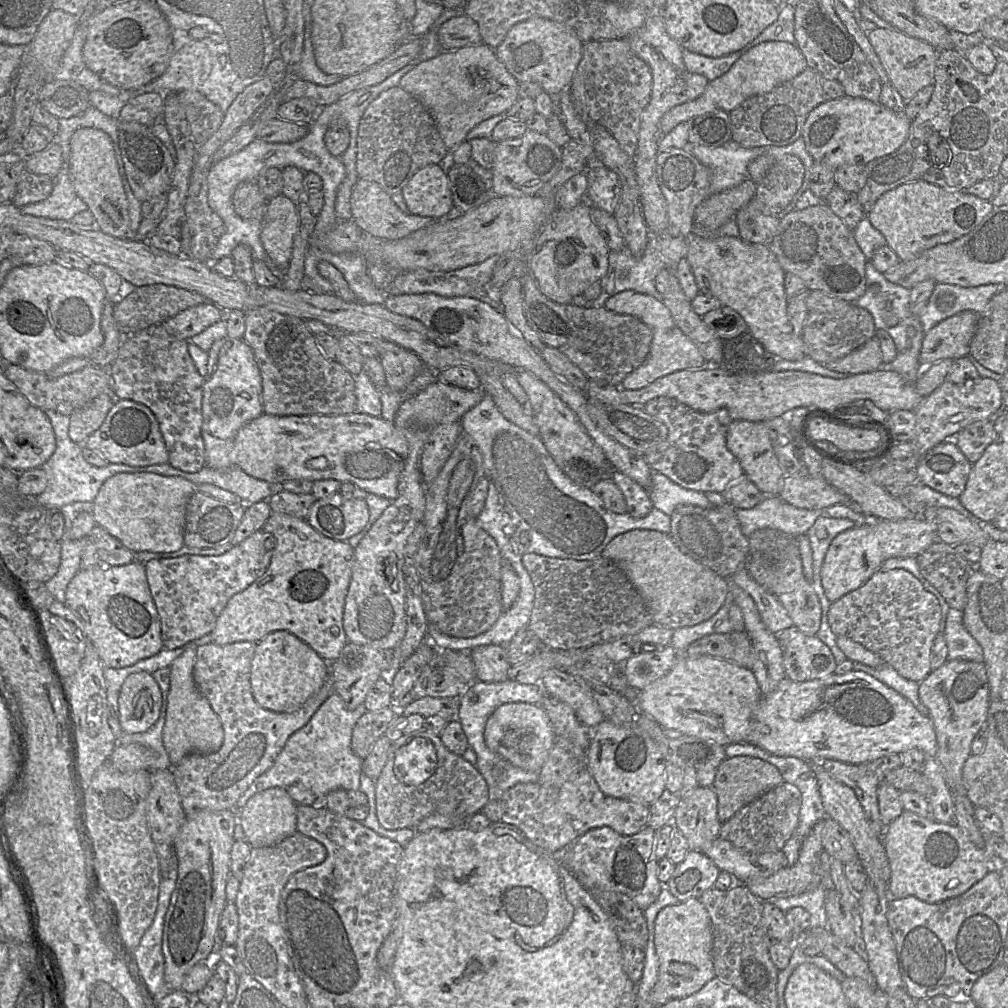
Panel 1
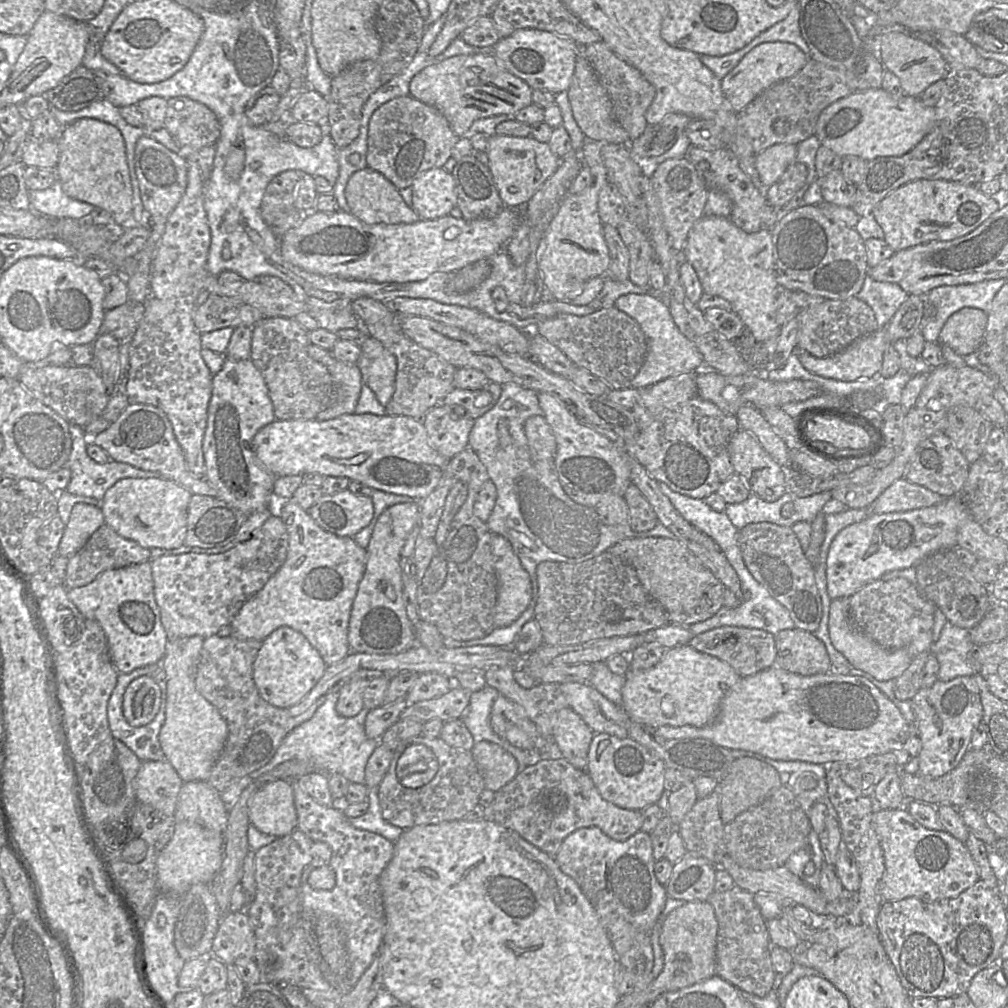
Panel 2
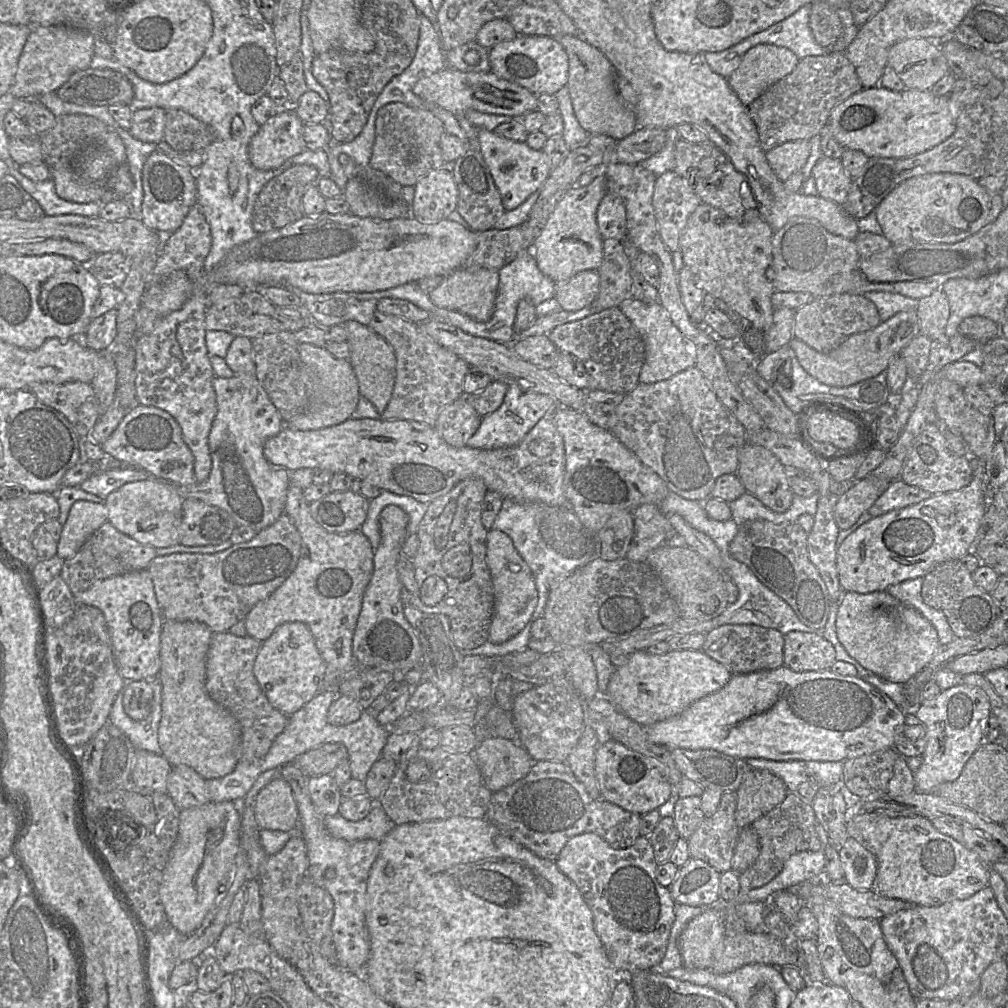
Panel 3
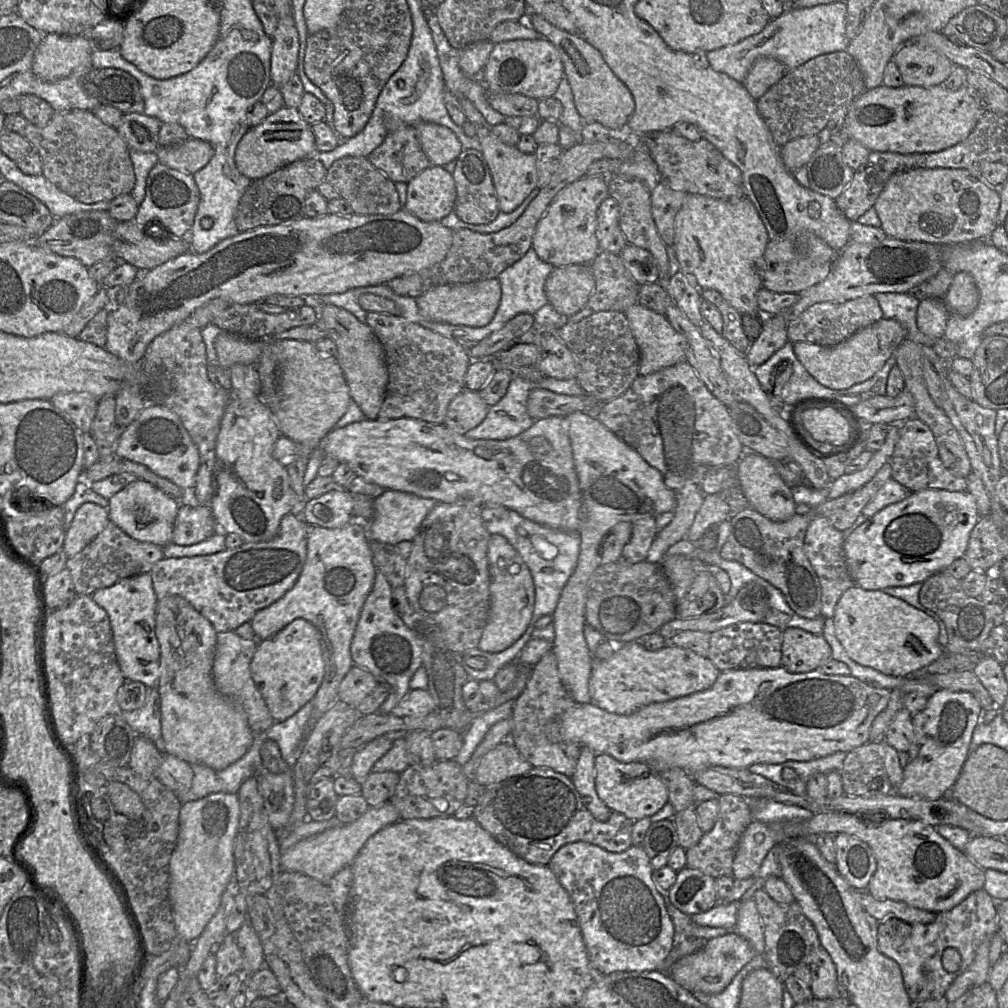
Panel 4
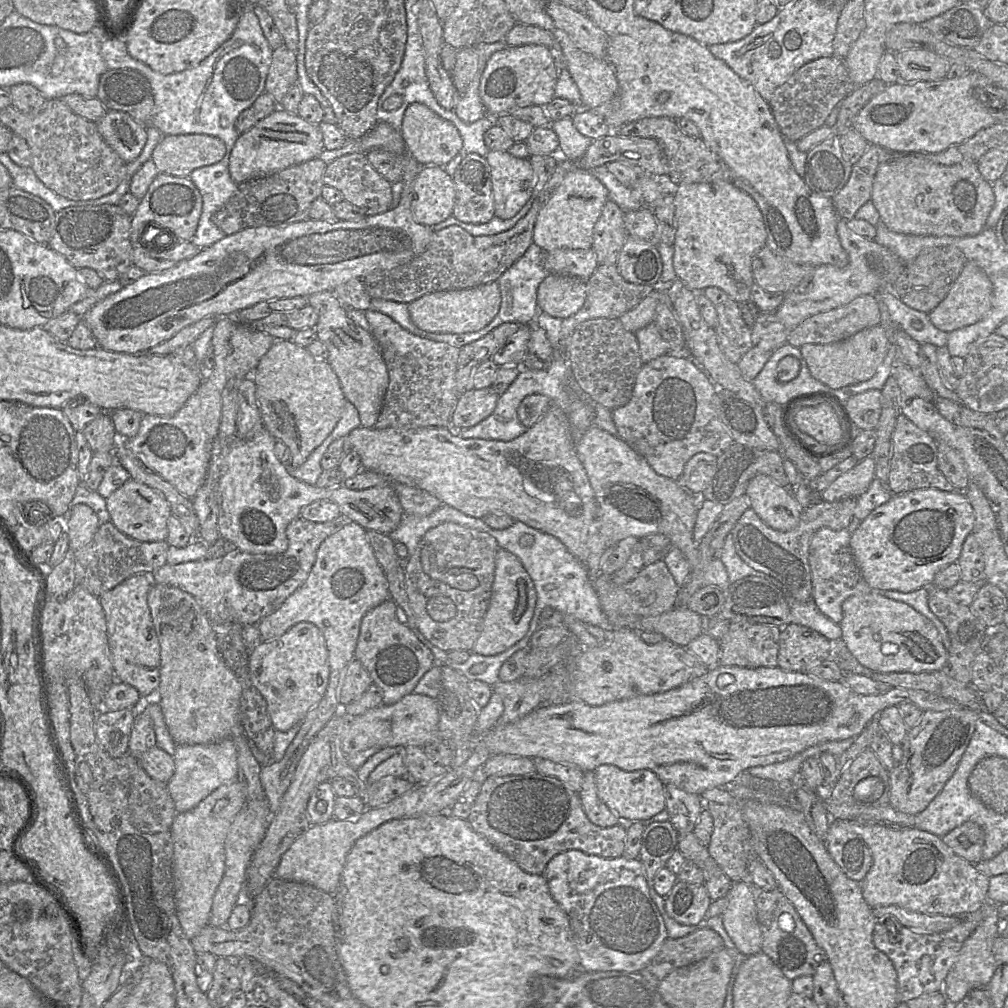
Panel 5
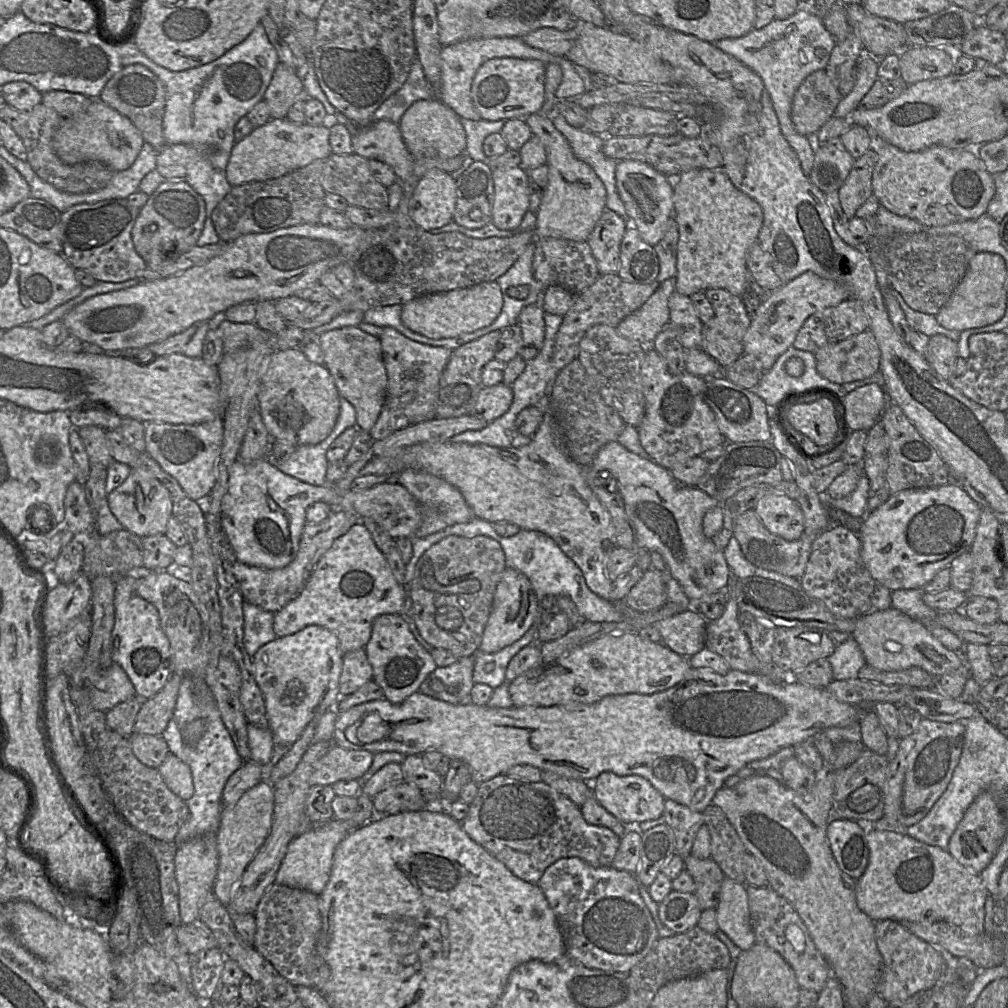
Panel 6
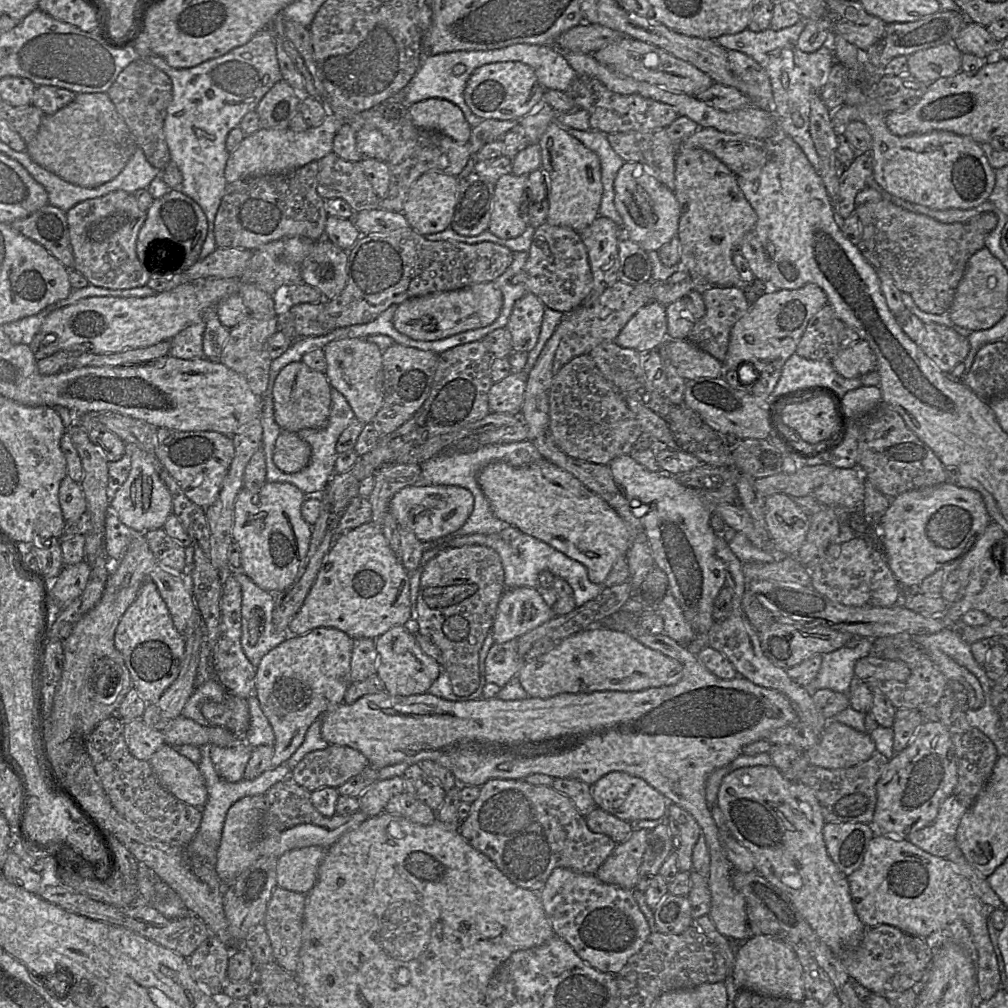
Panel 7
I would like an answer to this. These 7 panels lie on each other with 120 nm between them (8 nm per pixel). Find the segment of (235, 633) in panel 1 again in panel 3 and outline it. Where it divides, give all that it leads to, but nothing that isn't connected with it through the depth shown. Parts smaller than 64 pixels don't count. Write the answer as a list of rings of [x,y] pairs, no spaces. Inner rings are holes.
[[[290,485],[285,502],[284,513],[288,515],[301,537],[301,550],[297,566],[293,573],[267,598],[259,601],[244,619],[247,635],[260,642],[267,640],[277,627],[288,622],[306,624],[314,639],[316,647],[326,664],[324,676],[325,688],[321,691],[337,691],[343,676],[353,669],[355,660],[352,652],[352,639],[362,607],[364,591],[372,577],[374,549],[360,529],[345,534],[326,531],[312,517],[309,503],[303,495],[303,489]]]

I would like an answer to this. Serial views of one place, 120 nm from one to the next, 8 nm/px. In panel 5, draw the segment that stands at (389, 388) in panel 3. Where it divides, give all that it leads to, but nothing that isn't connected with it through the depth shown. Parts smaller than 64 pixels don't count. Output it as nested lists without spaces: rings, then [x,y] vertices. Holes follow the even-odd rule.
[[[322,291],[307,296],[307,303],[318,314],[317,340],[328,349],[327,362],[339,379],[347,401],[357,409],[364,428],[373,428],[381,412],[389,376],[380,346],[370,331],[357,325],[348,315],[339,298],[332,291]]]

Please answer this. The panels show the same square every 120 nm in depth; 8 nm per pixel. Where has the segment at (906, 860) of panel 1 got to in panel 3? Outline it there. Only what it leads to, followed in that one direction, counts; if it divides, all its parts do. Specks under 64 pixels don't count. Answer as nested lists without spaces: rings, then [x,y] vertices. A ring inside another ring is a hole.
[[[849,805],[846,806],[845,823],[848,837],[857,839],[876,857],[877,871],[872,889],[882,897],[935,907],[967,899],[989,883],[988,865],[963,843],[937,831],[923,816],[887,815],[852,809]]]

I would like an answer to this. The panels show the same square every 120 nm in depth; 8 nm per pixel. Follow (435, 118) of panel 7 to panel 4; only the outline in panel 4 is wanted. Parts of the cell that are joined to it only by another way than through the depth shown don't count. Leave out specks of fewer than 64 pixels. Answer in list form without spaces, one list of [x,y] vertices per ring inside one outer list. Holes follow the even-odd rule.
[[[422,122],[415,126],[418,140],[432,166],[444,166],[457,160],[463,146],[453,131],[445,126]]]

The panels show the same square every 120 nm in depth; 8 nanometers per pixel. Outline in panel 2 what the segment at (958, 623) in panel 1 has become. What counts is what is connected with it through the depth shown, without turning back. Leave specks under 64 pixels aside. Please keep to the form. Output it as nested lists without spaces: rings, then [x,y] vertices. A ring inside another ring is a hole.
[[[946,622],[940,639],[930,649],[939,663],[938,680],[947,682],[981,673],[983,667],[974,660],[977,646],[972,643],[969,631]]]

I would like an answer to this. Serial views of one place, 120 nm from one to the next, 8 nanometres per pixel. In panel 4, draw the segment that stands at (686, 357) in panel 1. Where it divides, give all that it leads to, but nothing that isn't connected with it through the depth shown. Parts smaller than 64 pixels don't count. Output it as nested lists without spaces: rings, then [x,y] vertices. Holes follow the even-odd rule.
[[[639,303],[632,305],[624,313],[640,350],[639,375],[648,375],[685,360],[684,338],[671,326],[665,315],[658,314]]]

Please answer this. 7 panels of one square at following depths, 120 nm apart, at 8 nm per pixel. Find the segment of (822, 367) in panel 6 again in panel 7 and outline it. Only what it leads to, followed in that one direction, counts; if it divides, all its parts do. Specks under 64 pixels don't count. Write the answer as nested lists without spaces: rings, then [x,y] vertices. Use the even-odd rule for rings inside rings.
[[[861,339],[841,350],[830,362],[846,379],[860,378],[876,369],[876,356],[869,344]]]

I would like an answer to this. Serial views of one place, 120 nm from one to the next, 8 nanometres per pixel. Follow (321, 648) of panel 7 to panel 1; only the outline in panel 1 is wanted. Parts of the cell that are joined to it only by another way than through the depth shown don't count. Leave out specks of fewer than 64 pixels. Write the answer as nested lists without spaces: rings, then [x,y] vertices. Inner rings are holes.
[[[286,630],[268,634],[256,644],[251,664],[251,689],[263,708],[283,713],[300,708],[329,679],[329,663]]]

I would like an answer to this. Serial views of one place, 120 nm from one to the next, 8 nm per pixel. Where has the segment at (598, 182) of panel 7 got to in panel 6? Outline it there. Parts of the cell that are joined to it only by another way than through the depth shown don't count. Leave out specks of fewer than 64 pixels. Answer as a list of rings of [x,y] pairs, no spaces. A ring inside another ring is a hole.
[[[535,113],[526,117],[525,122],[533,136],[542,142],[547,153],[548,185],[536,213],[536,238],[587,242],[607,208],[607,191],[603,182],[588,164],[575,156],[566,138],[553,125],[550,116]]]

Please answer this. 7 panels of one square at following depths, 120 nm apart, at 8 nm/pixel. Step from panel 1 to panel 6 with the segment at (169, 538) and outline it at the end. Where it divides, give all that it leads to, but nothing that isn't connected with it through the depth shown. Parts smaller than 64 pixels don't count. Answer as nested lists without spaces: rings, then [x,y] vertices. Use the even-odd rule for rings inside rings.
[[[132,469],[126,480],[107,496],[108,506],[123,528],[138,536],[165,534],[172,516],[169,491],[149,472]]]

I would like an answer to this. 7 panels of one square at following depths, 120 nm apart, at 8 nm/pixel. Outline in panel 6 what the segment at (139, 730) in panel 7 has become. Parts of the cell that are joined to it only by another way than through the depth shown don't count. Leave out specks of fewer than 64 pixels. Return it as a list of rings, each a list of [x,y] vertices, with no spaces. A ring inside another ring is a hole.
[[[134,733],[129,739],[135,757],[145,766],[158,769],[170,753],[162,735]]]

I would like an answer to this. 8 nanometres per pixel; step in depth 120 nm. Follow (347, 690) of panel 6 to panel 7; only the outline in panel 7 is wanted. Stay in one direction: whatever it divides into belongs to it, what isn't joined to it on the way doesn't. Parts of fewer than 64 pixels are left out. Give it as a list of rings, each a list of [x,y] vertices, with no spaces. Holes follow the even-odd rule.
[[[353,639],[350,662],[350,682],[362,681],[370,675],[376,674],[378,653],[375,639]]]

